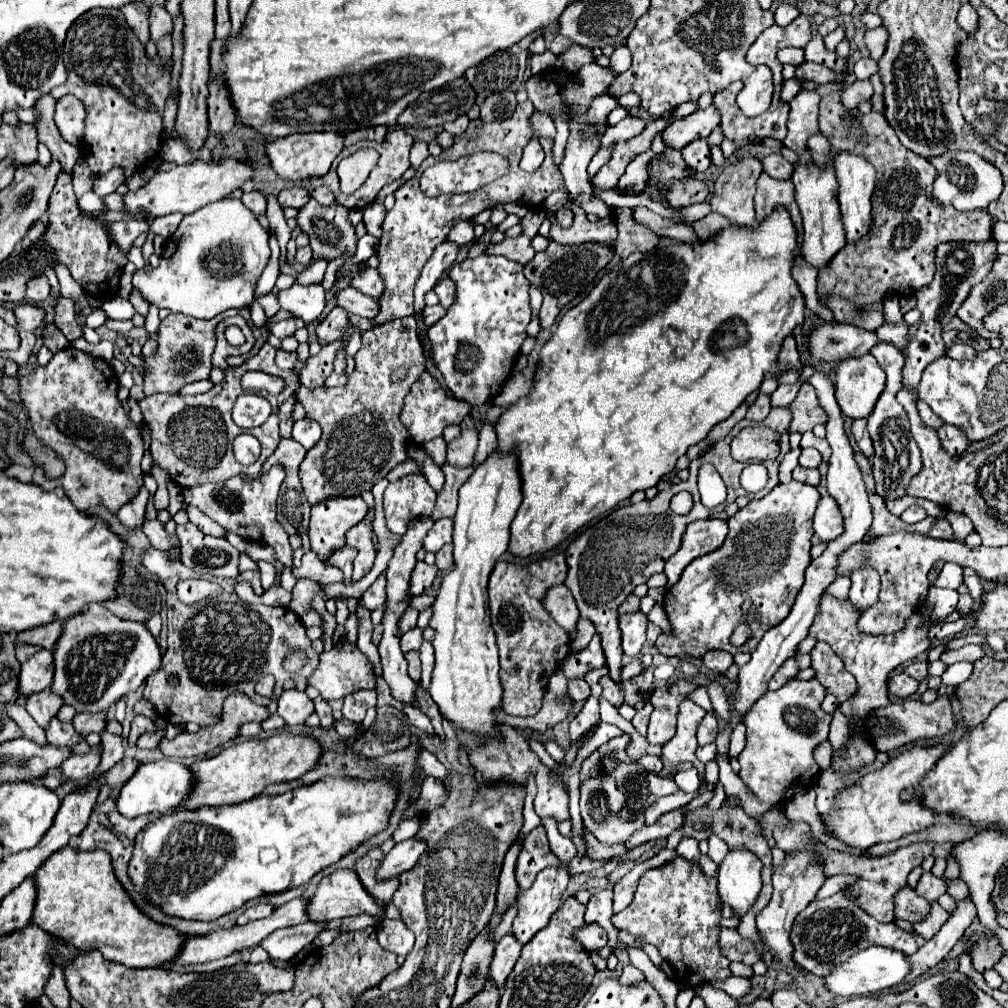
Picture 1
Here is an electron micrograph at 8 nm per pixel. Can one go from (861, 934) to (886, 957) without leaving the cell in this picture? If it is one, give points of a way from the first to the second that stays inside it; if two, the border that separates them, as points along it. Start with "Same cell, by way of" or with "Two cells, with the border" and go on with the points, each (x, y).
Two cells, with the border (825, 977), (833, 972), (838, 965), (844, 964), (851, 956), (856, 955), (861, 950), (866, 950), (872, 945), (894, 948), (910, 955)

